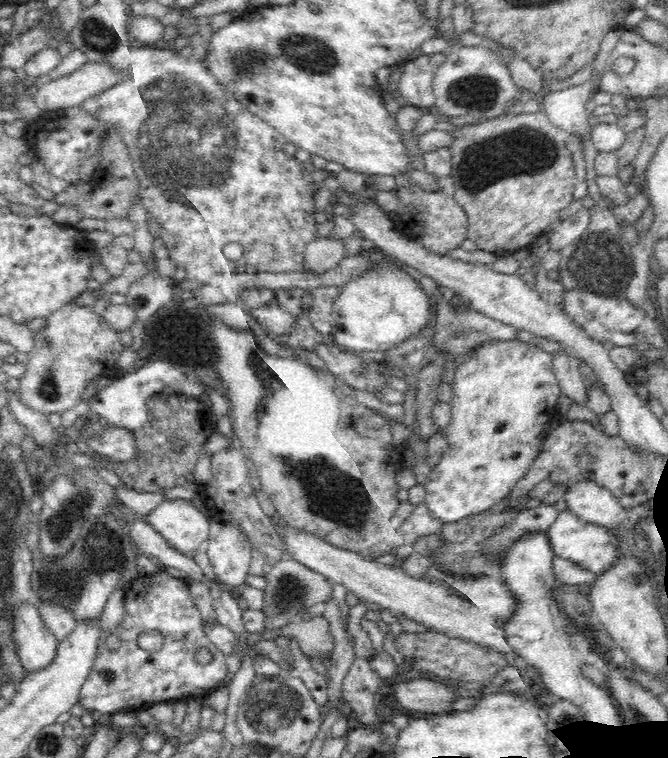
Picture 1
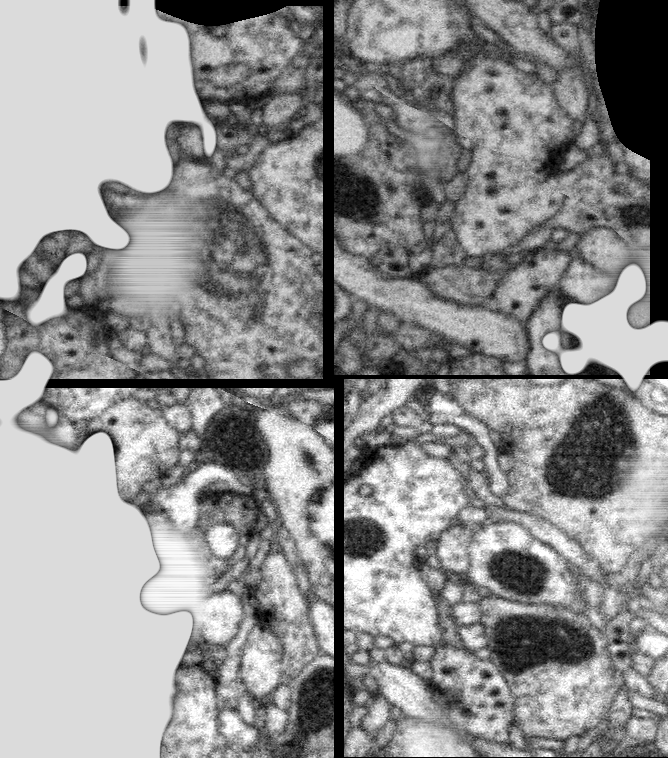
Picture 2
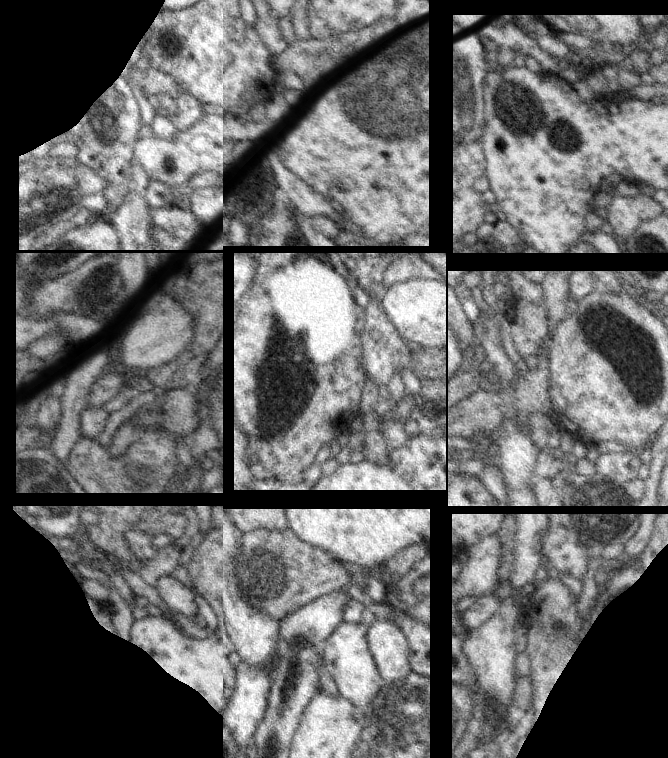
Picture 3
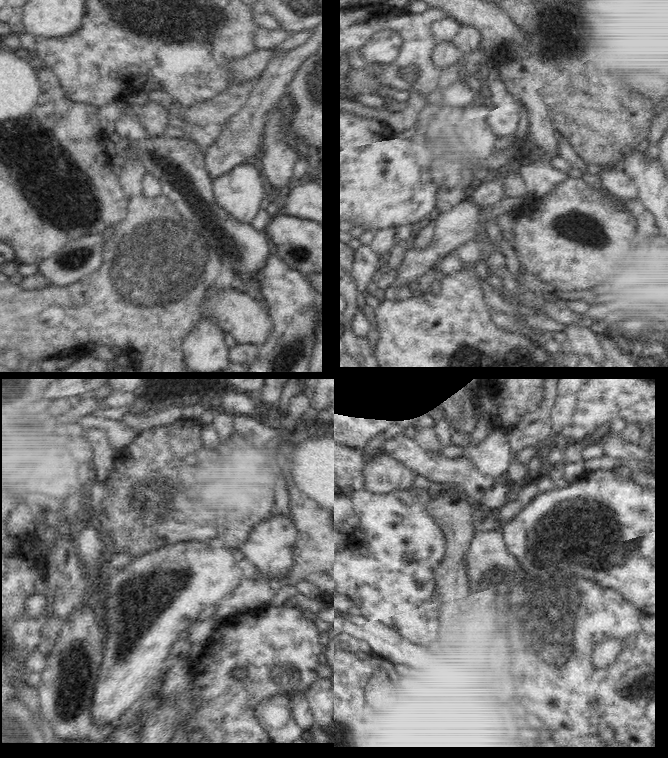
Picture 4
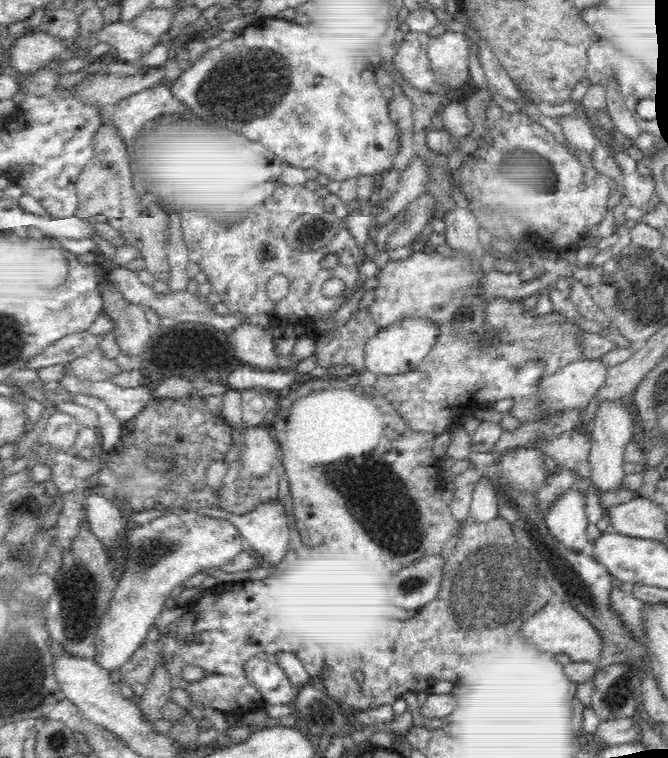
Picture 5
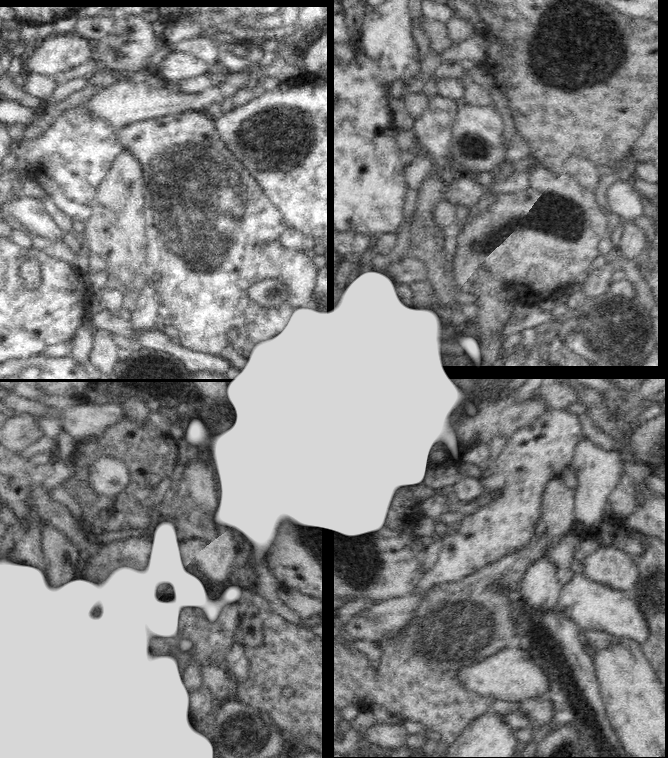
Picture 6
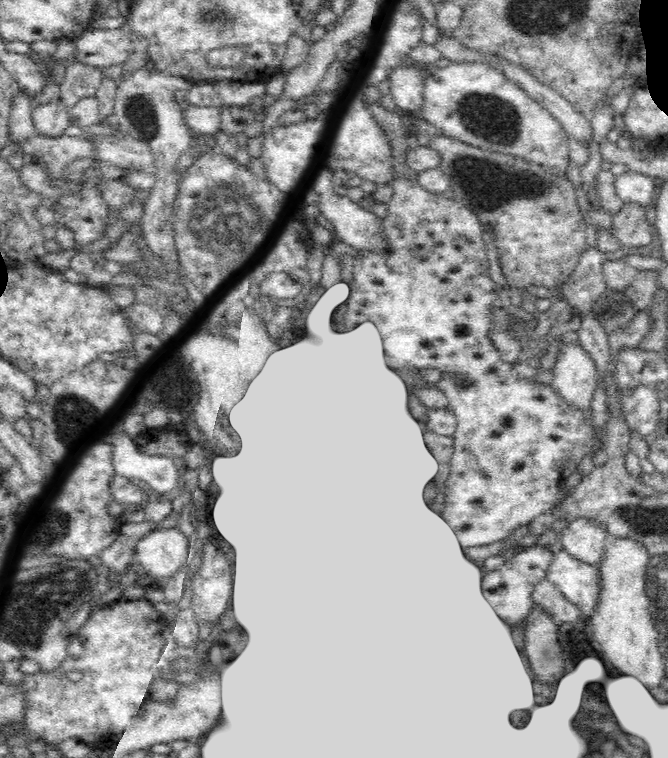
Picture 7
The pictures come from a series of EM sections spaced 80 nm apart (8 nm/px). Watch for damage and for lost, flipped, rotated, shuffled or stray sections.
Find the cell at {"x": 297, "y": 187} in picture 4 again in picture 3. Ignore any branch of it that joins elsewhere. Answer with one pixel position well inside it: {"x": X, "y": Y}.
{"x": 388, "y": 647}

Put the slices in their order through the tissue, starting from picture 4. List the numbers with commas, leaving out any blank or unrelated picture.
4, 5, 6, 3, 1, 2, 7

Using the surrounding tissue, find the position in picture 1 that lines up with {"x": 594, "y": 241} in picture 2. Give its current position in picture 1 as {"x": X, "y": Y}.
{"x": 572, "y": 491}

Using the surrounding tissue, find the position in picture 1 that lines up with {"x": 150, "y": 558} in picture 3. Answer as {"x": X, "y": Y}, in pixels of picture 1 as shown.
{"x": 371, "y": 686}

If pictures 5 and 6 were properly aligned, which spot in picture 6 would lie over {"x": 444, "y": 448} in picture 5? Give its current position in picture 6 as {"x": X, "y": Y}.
{"x": 423, "y": 509}

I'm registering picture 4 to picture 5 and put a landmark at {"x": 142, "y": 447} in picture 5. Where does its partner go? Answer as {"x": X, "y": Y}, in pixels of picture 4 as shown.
{"x": 138, "y": 478}

